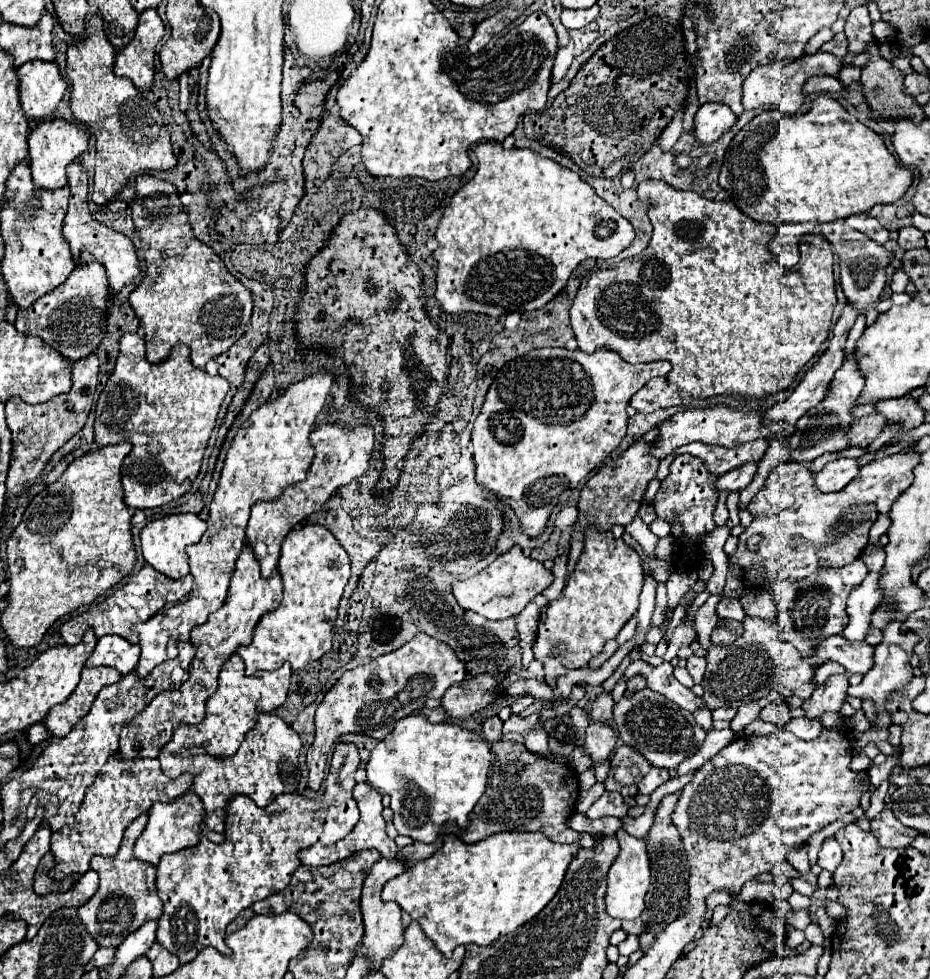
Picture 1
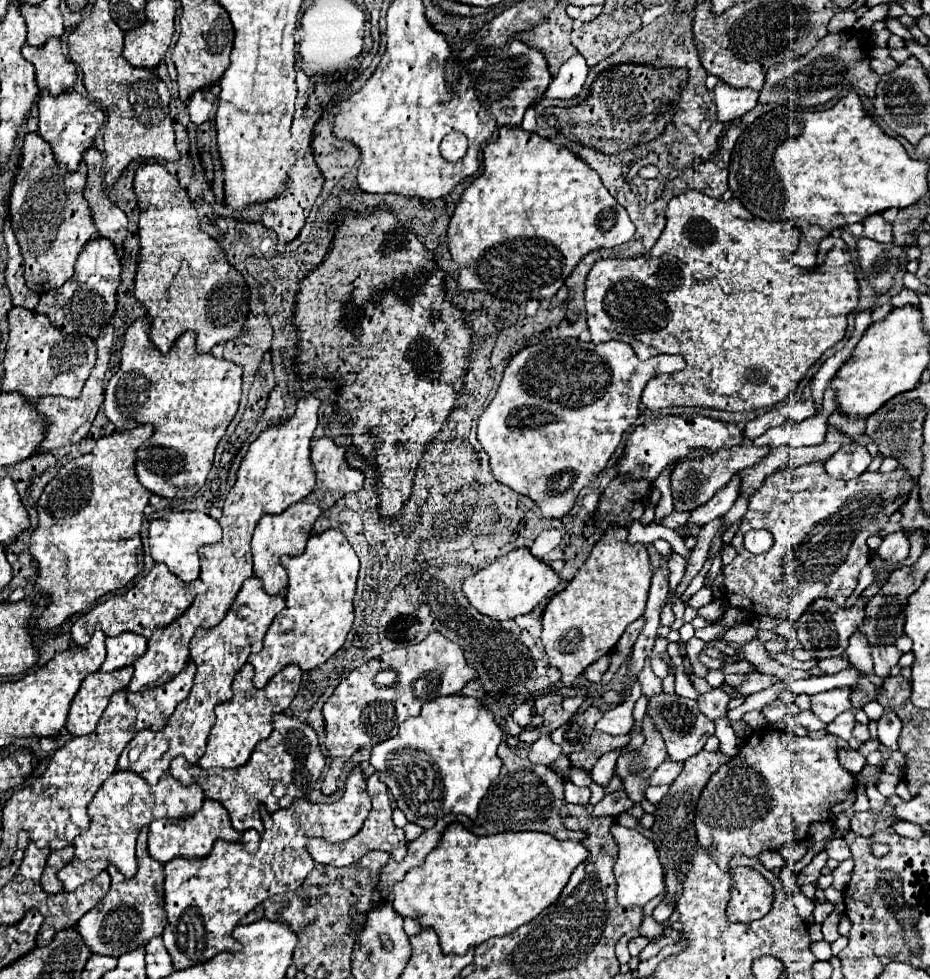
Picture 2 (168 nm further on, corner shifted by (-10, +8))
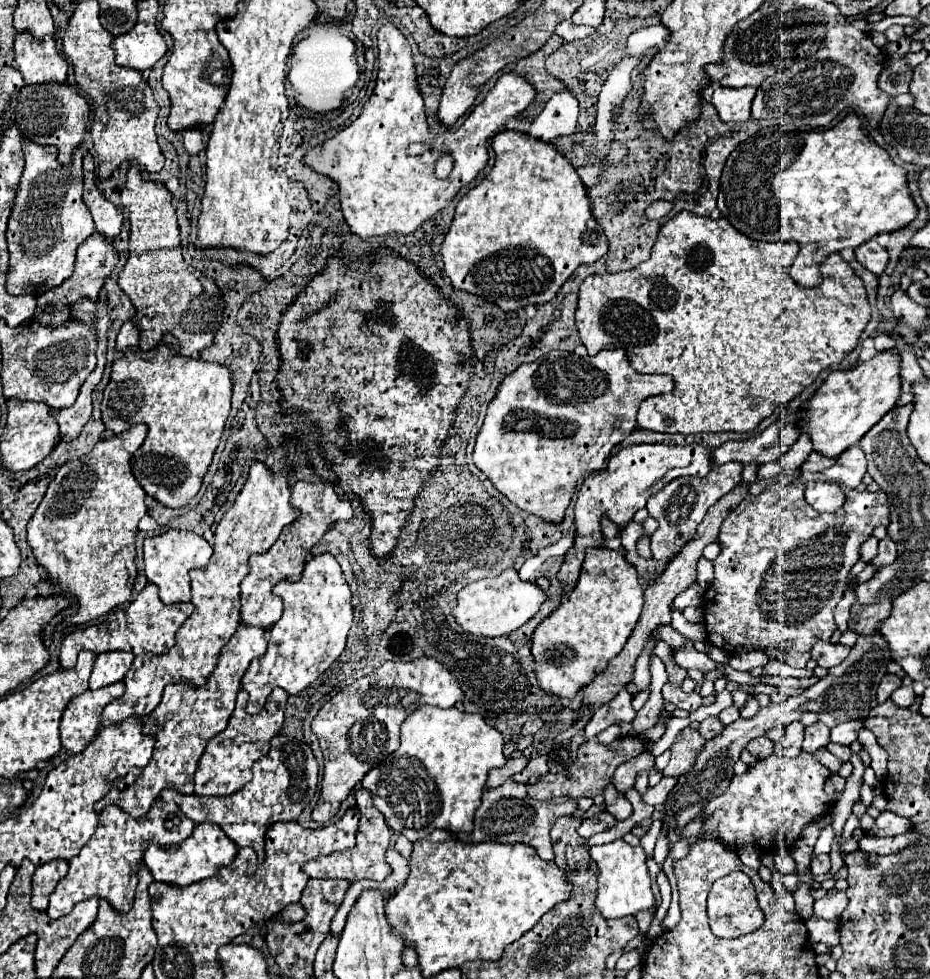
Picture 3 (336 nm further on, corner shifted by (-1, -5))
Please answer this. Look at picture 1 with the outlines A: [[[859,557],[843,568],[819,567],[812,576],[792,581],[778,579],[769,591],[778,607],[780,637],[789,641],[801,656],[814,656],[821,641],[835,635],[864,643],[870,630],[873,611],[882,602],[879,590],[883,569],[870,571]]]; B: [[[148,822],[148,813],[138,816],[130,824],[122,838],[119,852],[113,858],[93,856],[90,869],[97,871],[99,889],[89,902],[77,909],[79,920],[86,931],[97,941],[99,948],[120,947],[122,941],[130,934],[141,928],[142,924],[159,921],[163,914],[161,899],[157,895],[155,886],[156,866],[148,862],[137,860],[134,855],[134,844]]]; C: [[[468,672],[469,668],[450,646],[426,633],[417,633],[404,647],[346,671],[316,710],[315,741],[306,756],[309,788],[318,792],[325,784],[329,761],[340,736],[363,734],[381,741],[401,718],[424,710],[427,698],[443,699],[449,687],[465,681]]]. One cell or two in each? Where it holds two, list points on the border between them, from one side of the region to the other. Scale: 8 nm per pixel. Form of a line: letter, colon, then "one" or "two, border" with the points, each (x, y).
A: two, border (870, 571), (849, 593), (845, 607), (848, 622), (840, 632), (841, 634)
B: one
C: one

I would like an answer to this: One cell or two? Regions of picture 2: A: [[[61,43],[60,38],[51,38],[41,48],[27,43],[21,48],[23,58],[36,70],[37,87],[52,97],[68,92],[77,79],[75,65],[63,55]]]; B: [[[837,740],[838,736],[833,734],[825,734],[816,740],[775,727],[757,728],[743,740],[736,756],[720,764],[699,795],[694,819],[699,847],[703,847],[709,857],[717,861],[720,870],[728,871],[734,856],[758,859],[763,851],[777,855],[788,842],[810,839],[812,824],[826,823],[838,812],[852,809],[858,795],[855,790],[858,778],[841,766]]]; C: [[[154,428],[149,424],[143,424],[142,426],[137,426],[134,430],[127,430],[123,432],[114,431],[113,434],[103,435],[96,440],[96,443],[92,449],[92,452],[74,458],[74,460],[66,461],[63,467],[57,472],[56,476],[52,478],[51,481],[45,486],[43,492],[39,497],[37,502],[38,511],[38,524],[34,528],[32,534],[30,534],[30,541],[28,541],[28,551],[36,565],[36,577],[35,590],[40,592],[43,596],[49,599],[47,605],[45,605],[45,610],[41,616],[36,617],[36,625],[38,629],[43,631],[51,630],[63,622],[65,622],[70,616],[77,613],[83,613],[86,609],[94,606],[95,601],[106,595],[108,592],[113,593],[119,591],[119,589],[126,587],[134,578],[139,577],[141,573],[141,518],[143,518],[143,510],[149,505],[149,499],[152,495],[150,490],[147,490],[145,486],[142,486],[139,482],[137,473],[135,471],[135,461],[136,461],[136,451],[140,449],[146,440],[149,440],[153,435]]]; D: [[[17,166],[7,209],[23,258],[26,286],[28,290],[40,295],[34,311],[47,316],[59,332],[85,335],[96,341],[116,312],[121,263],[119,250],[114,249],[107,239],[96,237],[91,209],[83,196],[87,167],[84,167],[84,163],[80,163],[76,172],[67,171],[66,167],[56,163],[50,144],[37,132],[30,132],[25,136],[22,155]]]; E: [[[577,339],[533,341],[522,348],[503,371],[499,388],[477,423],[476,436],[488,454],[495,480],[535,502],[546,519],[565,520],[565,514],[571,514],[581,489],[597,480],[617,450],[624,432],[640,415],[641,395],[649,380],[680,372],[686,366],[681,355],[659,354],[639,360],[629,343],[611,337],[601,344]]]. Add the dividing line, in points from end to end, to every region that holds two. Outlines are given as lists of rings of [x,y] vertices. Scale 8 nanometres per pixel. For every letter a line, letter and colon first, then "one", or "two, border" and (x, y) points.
A: one
B: one
C: one
D: two, border (96, 237), (80, 250), (74, 263), (72, 278), (40, 295)
E: one

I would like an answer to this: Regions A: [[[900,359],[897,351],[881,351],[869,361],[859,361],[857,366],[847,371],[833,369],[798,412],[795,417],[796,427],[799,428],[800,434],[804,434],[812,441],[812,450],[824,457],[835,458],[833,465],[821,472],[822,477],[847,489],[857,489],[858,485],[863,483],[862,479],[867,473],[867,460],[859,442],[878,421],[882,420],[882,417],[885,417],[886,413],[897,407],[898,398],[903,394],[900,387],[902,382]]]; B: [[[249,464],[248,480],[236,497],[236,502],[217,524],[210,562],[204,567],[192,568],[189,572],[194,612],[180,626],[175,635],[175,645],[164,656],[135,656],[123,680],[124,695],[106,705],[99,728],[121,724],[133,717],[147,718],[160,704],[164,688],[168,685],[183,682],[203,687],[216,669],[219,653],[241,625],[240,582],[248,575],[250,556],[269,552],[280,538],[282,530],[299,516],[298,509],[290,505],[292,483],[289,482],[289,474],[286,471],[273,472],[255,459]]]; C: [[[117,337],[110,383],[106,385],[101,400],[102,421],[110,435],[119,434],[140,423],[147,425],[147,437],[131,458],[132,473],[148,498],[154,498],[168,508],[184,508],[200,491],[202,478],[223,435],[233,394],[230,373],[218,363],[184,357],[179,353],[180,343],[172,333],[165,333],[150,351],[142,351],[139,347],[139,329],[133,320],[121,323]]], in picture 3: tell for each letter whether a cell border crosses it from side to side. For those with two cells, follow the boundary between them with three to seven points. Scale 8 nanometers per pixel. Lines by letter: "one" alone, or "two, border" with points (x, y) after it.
A: two, border (858, 443), (851, 444), (835, 458)
B: one
C: one

